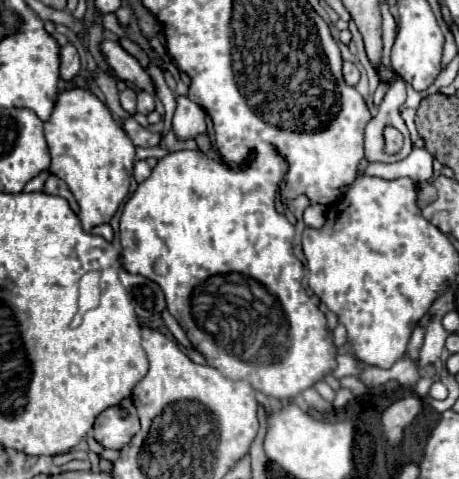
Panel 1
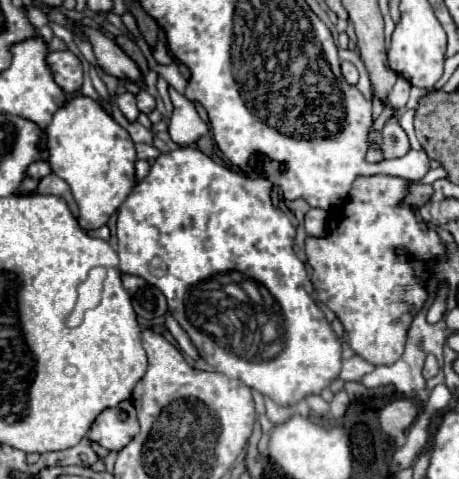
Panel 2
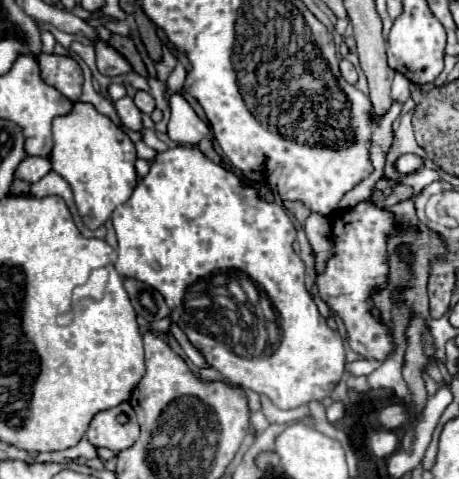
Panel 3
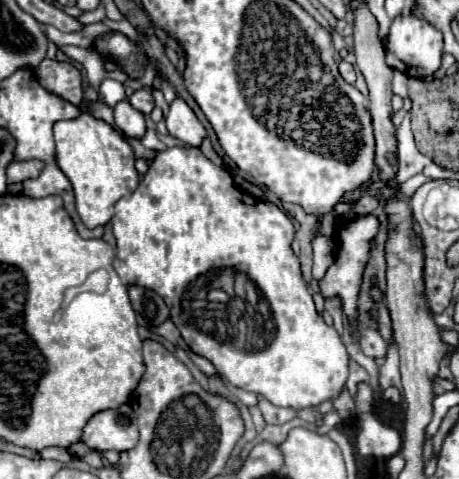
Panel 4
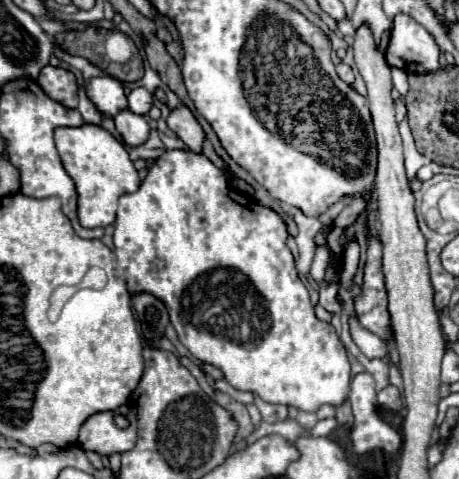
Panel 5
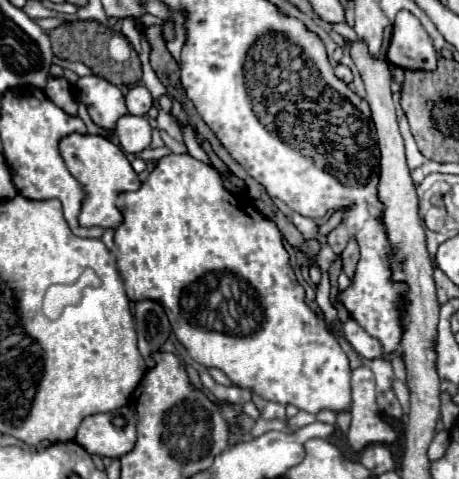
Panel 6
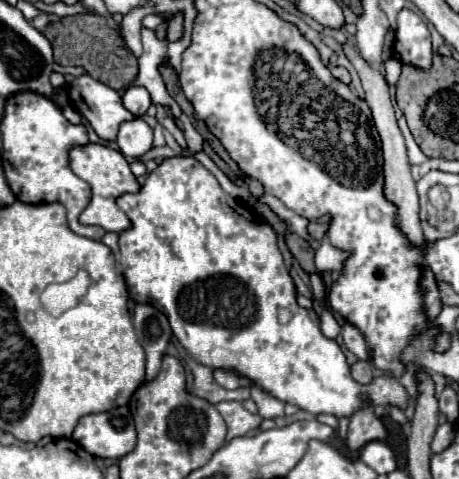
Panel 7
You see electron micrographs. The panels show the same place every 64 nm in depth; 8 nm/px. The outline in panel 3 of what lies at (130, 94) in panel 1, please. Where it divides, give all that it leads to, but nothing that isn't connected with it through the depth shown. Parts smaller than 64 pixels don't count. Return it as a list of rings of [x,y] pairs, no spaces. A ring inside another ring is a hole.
[[[124,96],[124,98],[120,98],[118,102],[114,102],[114,106],[116,106],[116,112],[118,112],[120,122],[122,122],[126,128],[130,128],[130,130],[134,130],[134,132],[140,132],[140,130],[142,130],[142,112],[134,106],[132,98]]]

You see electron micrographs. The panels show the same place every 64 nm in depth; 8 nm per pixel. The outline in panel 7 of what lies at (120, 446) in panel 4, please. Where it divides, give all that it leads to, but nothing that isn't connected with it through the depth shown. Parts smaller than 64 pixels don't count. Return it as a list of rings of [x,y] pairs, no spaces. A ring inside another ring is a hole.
[[[108,412],[88,414],[78,420],[72,440],[76,440],[92,456],[118,460],[134,450],[136,430],[130,416],[122,416],[122,428],[116,428]]]

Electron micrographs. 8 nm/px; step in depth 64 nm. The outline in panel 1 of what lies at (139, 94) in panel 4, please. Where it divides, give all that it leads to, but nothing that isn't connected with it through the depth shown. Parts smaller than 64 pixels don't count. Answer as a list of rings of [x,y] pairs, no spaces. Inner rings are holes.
[[[142,90],[142,92],[138,94],[138,106],[136,106],[136,108],[138,108],[140,114],[150,114],[150,112],[154,110],[154,96]]]

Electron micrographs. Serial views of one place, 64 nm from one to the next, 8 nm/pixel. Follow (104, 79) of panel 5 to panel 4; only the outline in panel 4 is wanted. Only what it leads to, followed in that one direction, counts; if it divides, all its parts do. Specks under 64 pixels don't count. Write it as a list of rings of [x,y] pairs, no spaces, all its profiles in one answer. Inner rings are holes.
[[[102,80],[100,82],[100,90],[98,90],[98,98],[100,102],[104,102],[106,106],[114,108],[120,100],[126,100],[126,94],[124,94],[124,86],[116,80]]]

